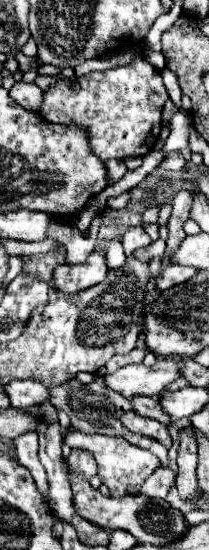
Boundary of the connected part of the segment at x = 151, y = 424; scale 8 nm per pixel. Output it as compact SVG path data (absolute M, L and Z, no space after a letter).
M127 411L123 413L123 425L133 431L133 433L141 433L141 435L147 435L147 437L153 437L157 439L161 445L165 445L167 449L171 447L171 435L169 435L169 429L167 425L155 421L155 419L147 419L147 417L141 417L137 415L135 411Z

